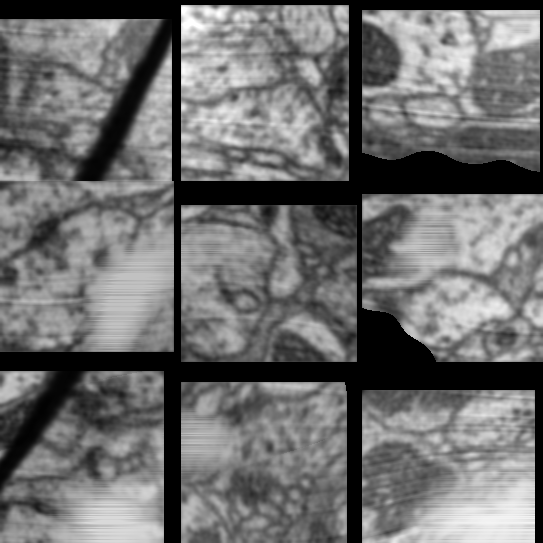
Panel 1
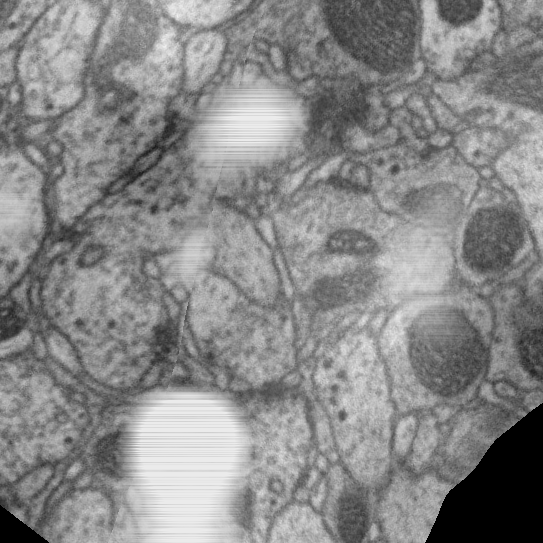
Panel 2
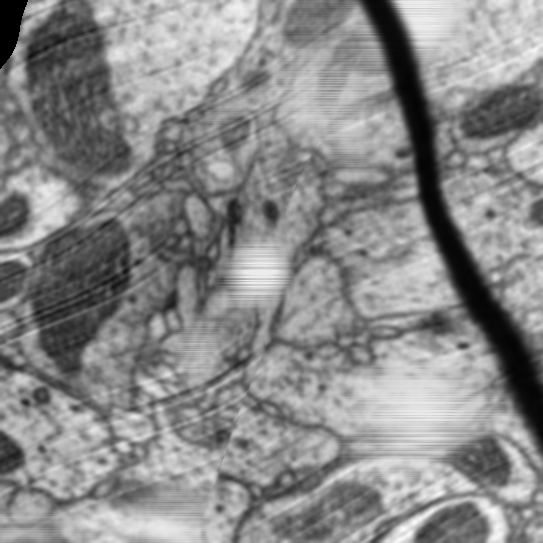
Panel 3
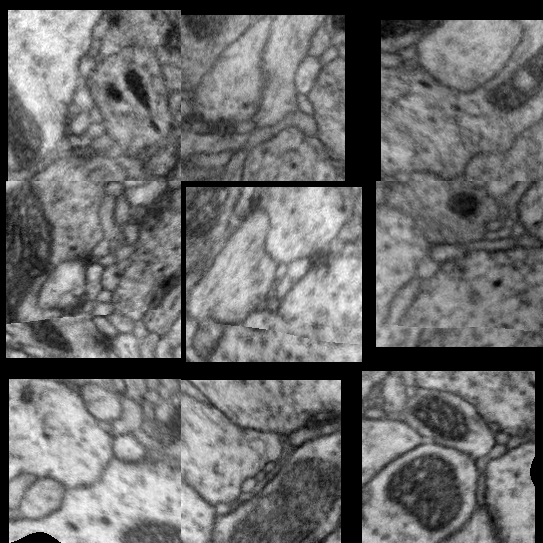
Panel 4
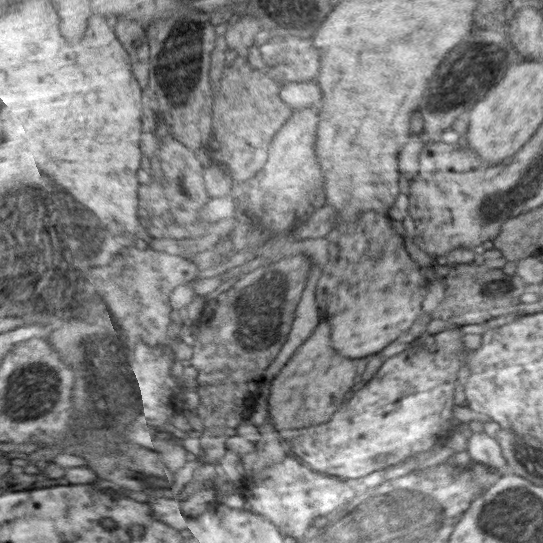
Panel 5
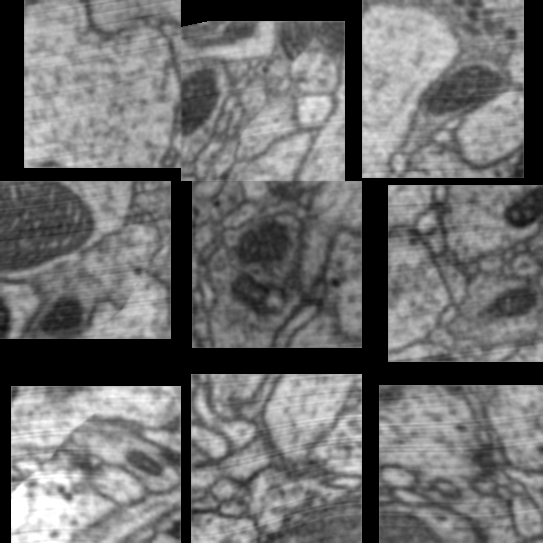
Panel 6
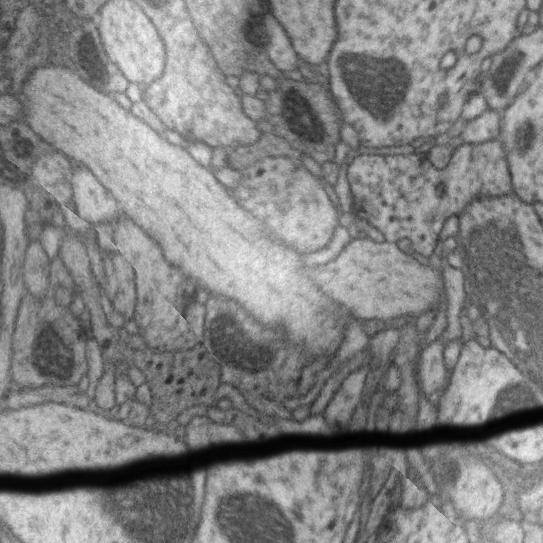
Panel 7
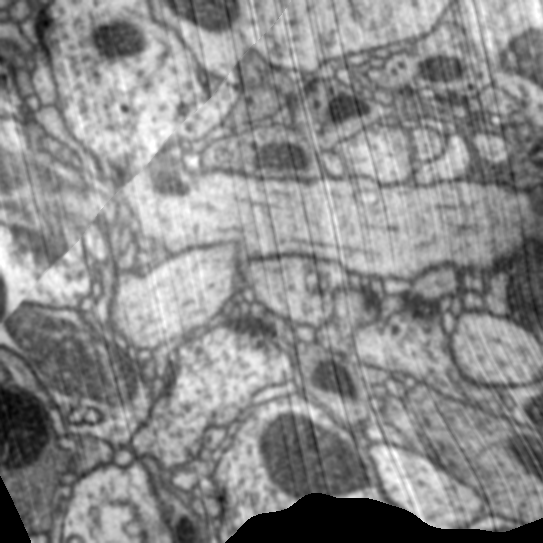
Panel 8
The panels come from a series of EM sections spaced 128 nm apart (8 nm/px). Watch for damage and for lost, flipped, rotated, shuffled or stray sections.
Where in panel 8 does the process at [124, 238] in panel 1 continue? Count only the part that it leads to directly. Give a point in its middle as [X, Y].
[116, 512]

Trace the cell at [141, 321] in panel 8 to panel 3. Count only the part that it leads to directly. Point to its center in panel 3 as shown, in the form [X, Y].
[314, 311]

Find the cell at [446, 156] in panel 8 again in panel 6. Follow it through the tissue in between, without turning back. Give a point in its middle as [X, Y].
[313, 110]

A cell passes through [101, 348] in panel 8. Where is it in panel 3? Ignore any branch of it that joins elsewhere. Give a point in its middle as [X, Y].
[349, 508]

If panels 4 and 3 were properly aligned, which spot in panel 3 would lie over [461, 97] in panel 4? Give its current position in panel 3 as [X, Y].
[524, 204]

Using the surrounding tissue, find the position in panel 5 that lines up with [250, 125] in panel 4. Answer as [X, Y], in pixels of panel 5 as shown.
[331, 195]

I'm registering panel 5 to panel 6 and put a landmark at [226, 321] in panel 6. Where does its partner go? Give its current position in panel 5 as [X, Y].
[209, 370]

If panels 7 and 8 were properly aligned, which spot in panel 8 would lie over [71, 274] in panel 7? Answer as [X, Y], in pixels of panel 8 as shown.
[474, 113]

